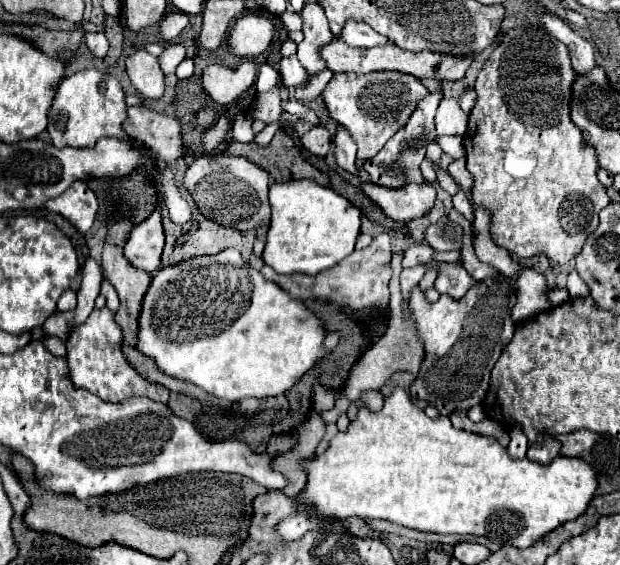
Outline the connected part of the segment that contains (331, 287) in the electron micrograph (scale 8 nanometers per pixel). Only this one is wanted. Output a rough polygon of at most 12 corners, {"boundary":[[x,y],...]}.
{"boundary":[[390,237],[318,275],[262,275],[292,297],[354,311],[388,305]]}

